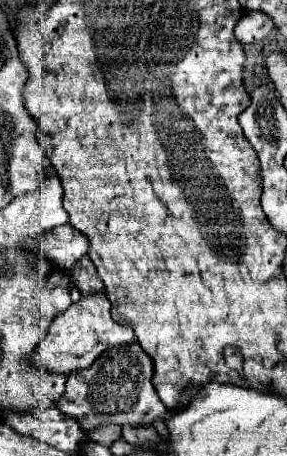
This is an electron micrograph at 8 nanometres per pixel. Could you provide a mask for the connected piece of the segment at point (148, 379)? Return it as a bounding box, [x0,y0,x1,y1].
[58,342,170,432]

